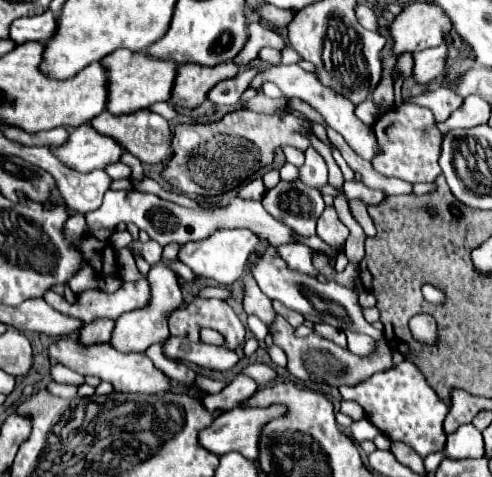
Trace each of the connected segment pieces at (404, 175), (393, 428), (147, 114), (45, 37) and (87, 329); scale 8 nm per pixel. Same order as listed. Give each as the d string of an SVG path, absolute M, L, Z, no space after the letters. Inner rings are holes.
M403 103L399 109L383 113L373 125L381 155L373 159L373 167L385 177L399 177L409 183L431 183L441 175L439 157L443 135L435 129L433 113L415 103Z
M403 361L397 367L393 367L393 369L399 369L399 371L397 373L389 373L389 371L375 373L373 377L365 379L365 381L361 381L357 385L339 387L339 393L343 395L343 399L357 401L363 407L367 419L383 435L387 435L391 441L401 441L401 443L409 445L421 459L425 459L431 453L443 451L447 435L443 431L443 417L445 415L443 415L441 407L447 407L447 405L435 395L435 391L427 385L425 377L421 375L421 371L413 363ZM405 373L411 373L413 377L411 375L409 377L401 377ZM369 387L387 389L387 393L381 391L381 393L369 395Z
M141 109L135 113L127 113L127 115L111 115L107 111L103 111L101 115L93 117L91 125L103 133L113 137L115 141L119 141L131 155L135 155L141 163L159 163L159 165L167 165L169 157L173 157L173 145L171 145L171 129L169 123L159 115L153 113L149 109Z
M45 11L41 15L33 15L33 17L21 17L17 21L13 21L11 29L9 29L9 39L15 45L27 43L27 41L49 41L49 37L53 37L57 23L55 23L55 15L51 11Z
M97 319L89 325L85 325L81 331L79 331L79 341L83 345L97 345L101 341L109 341L111 339L111 329L113 329L113 321L109 319Z

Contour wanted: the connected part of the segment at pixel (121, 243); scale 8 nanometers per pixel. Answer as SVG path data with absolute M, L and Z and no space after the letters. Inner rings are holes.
M115 230L111 234L109 242L111 245L113 245L113 248L117 250L123 247L127 247L132 240L133 238L127 230L122 232Z

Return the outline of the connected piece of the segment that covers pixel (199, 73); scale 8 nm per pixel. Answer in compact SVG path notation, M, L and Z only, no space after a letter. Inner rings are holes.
M221 63L215 67L201 65L179 65L177 81L173 81L173 93L169 99L171 107L195 109L205 101L207 91L223 79L235 77L239 67L235 63Z

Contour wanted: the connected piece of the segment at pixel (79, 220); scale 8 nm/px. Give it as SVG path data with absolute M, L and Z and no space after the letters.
M75 213L69 217L69 221L65 223L65 235L69 239L75 239L75 237L81 237L81 233L85 235L87 233L87 225L85 225L85 215L83 213Z

